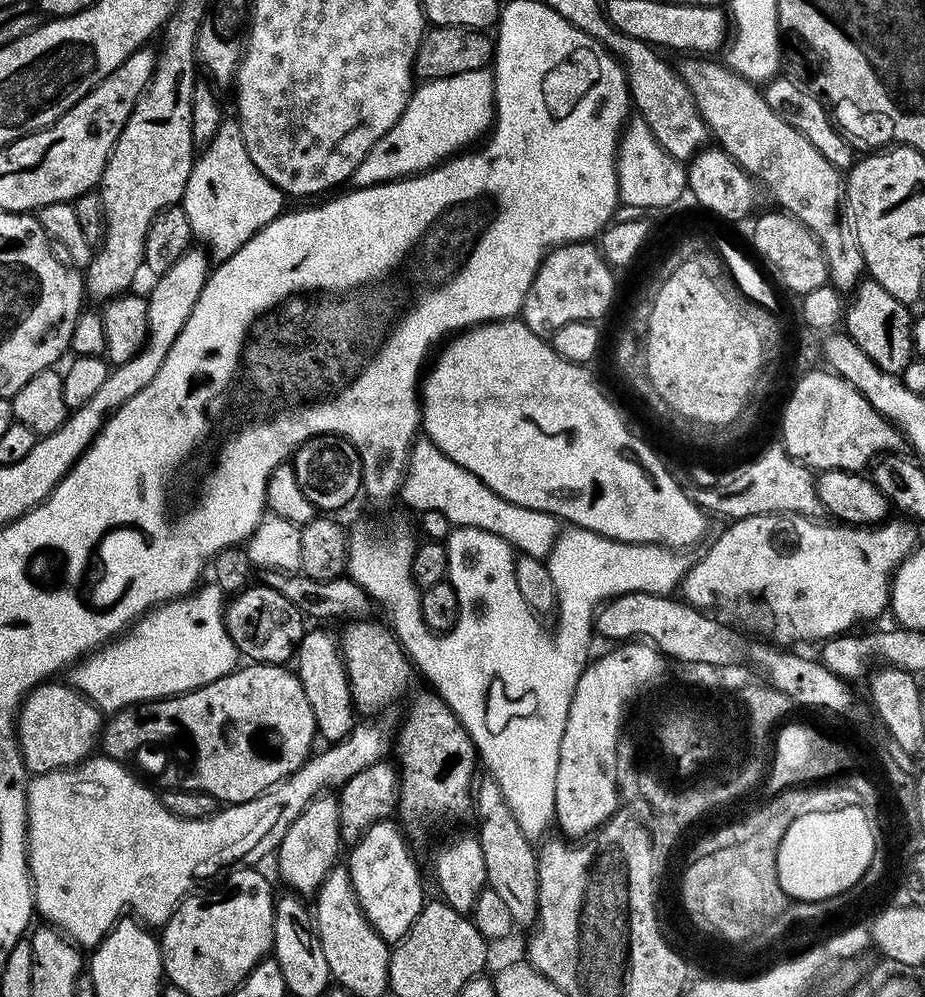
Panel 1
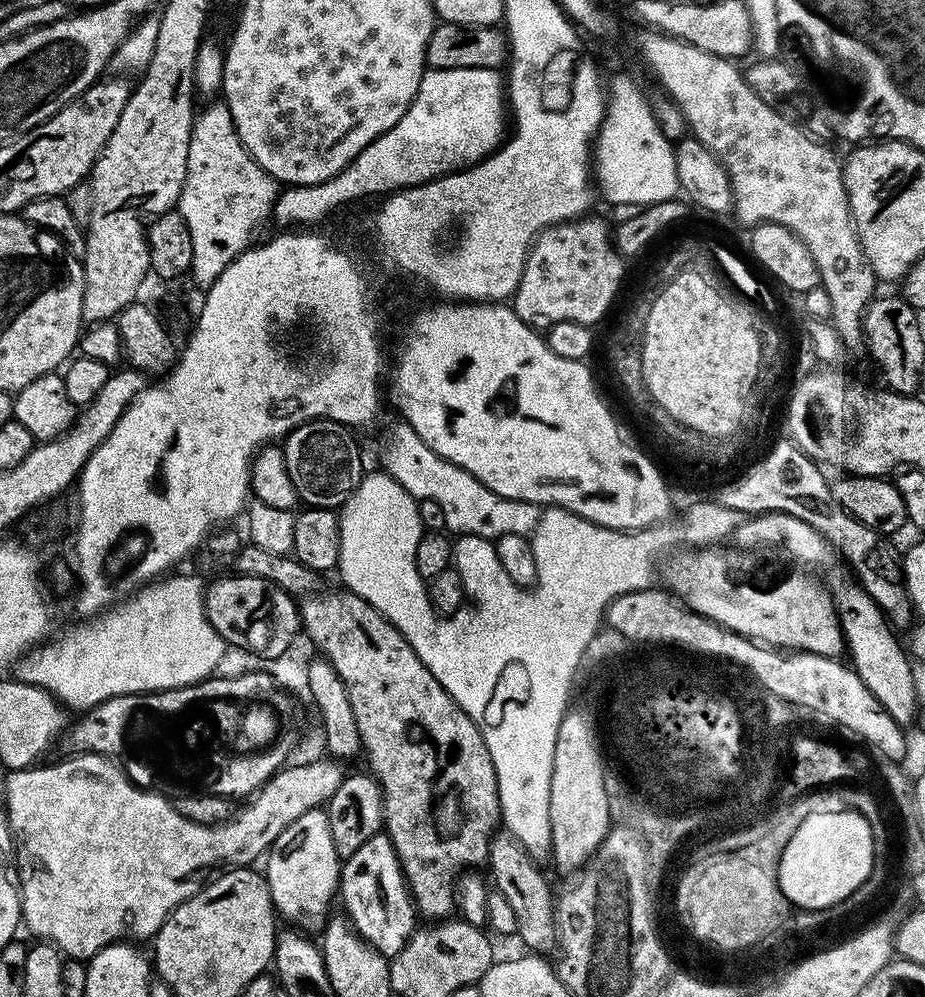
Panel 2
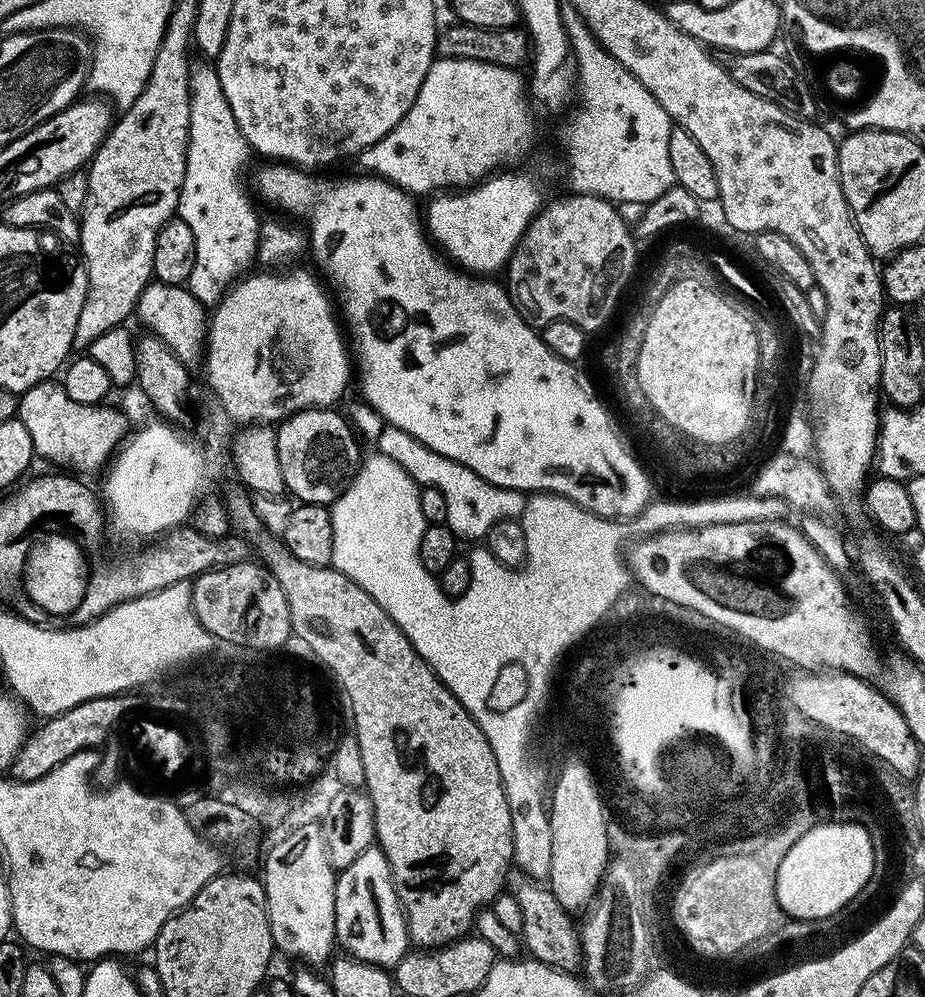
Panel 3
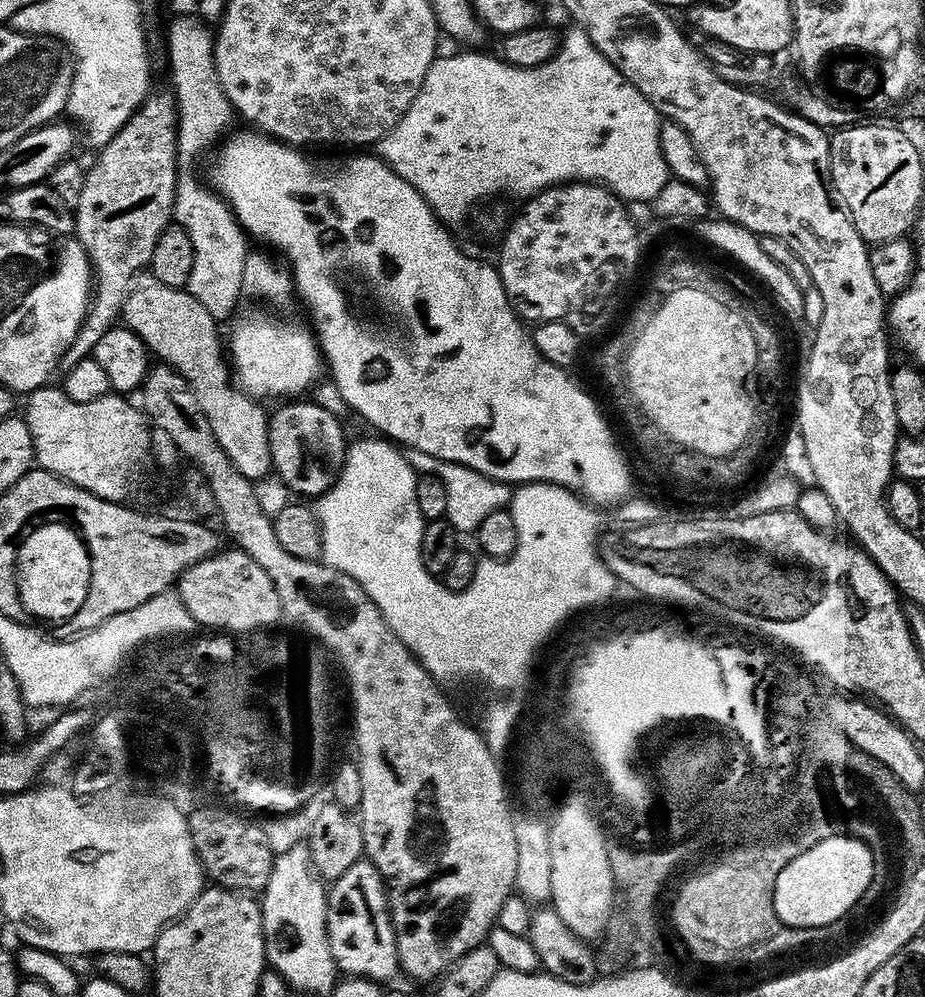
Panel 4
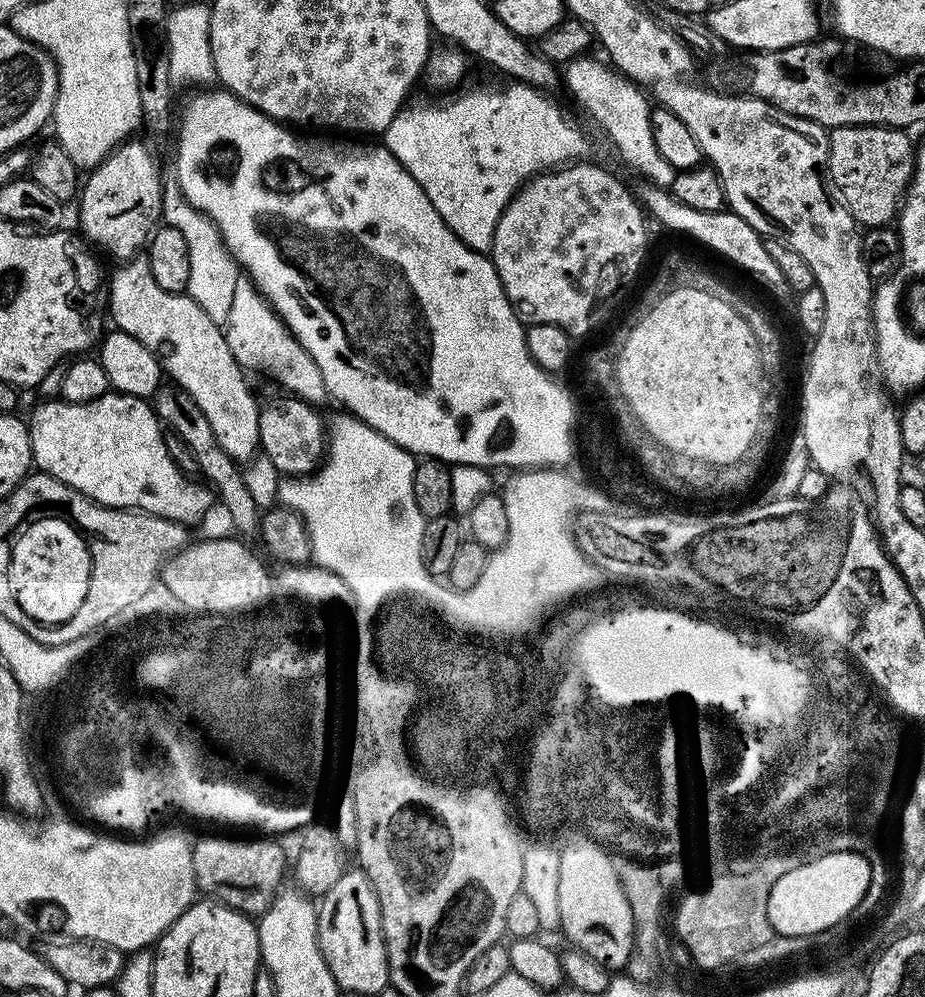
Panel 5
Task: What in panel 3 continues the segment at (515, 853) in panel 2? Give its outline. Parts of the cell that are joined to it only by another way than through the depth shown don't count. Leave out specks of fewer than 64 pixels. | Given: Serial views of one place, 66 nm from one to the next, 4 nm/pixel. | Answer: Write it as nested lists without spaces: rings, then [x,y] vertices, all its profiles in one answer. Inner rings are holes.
[[[523,874],[511,877],[510,893],[517,900],[522,912],[522,928],[519,935],[522,937],[523,947],[524,944],[528,947],[527,955],[531,959],[541,960],[546,966],[557,968],[560,972],[575,973],[583,965],[584,955],[580,949],[577,921],[569,915],[562,902],[558,902],[558,898],[548,886]]]

